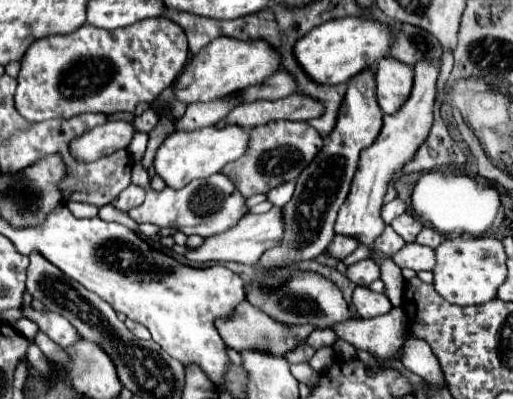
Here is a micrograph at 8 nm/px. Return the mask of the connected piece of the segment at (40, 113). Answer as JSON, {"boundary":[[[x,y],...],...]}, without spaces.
{"boundary":[[[146,18],[138,24],[104,30],[84,24],[68,36],[46,36],[36,40],[22,58],[22,70],[18,74],[16,110],[30,122],[44,122],[52,118],[72,118],[82,112],[134,112],[138,102],[152,104],[158,94],[176,82],[188,56],[186,32],[170,18]]]}

